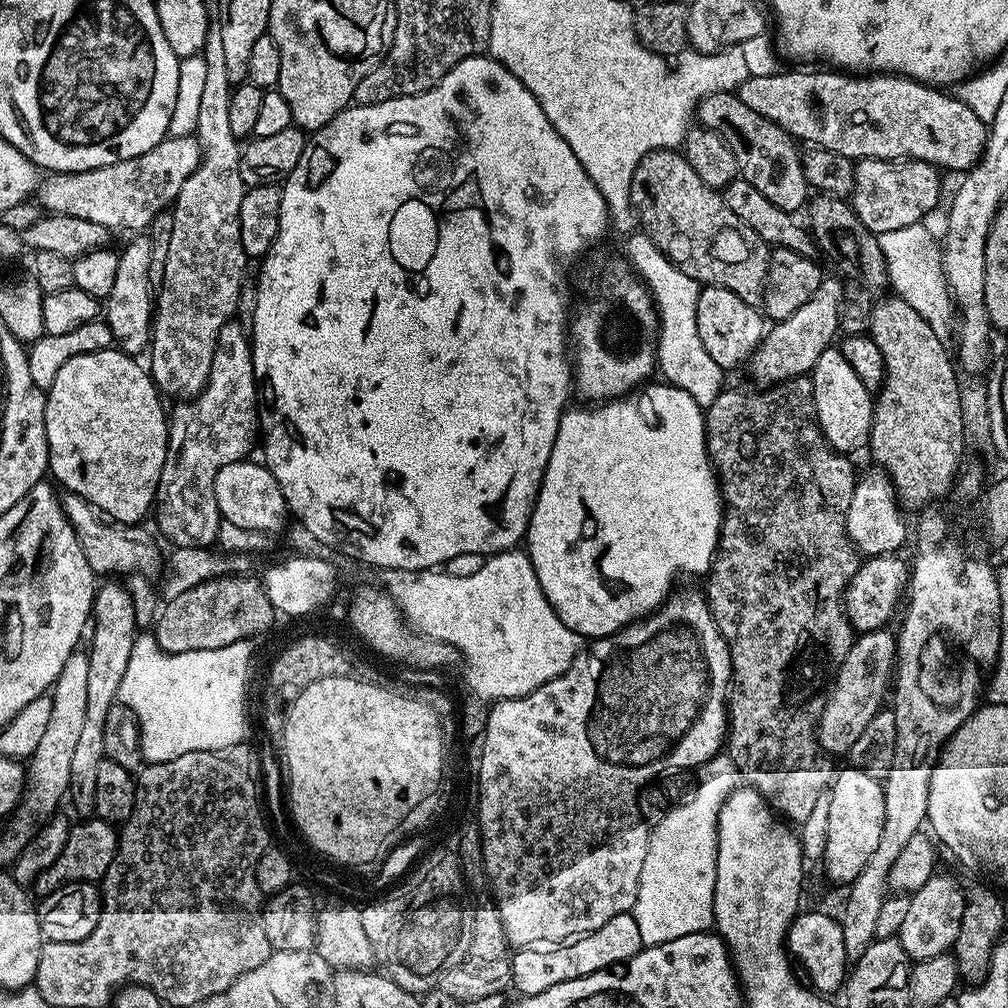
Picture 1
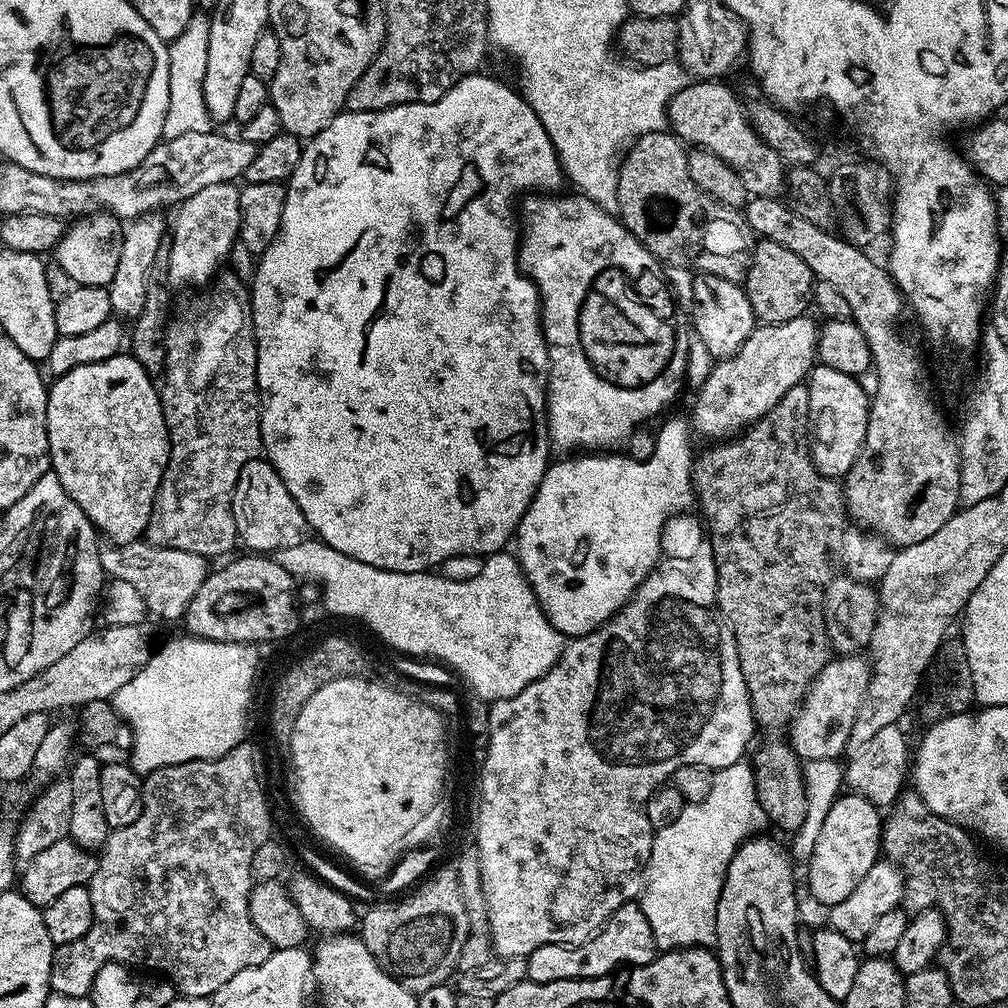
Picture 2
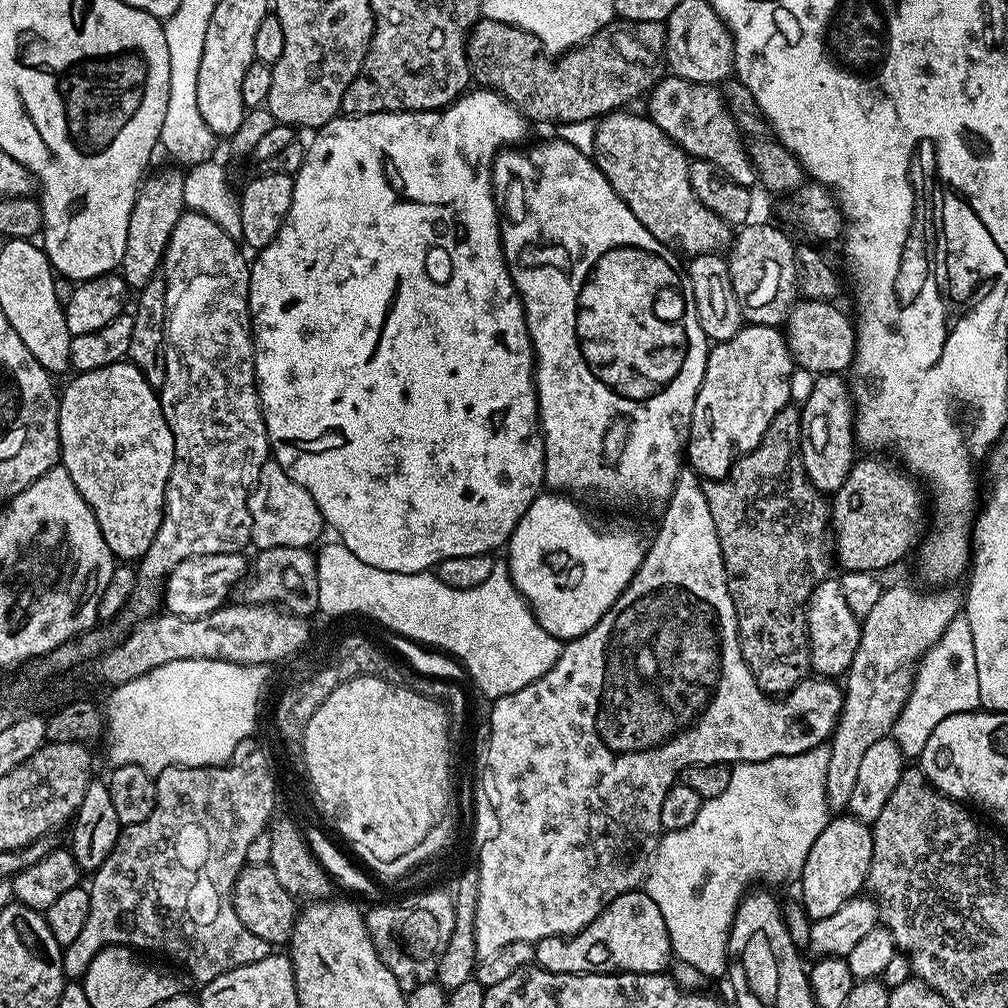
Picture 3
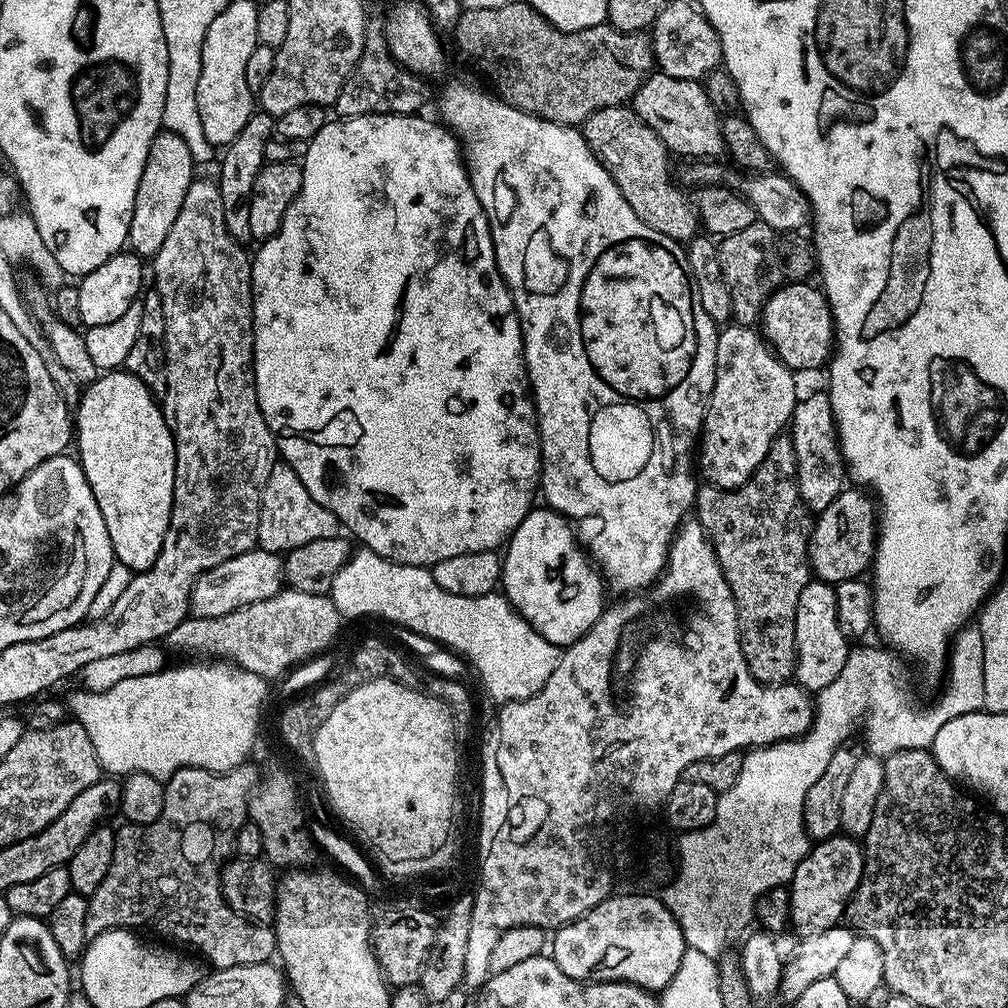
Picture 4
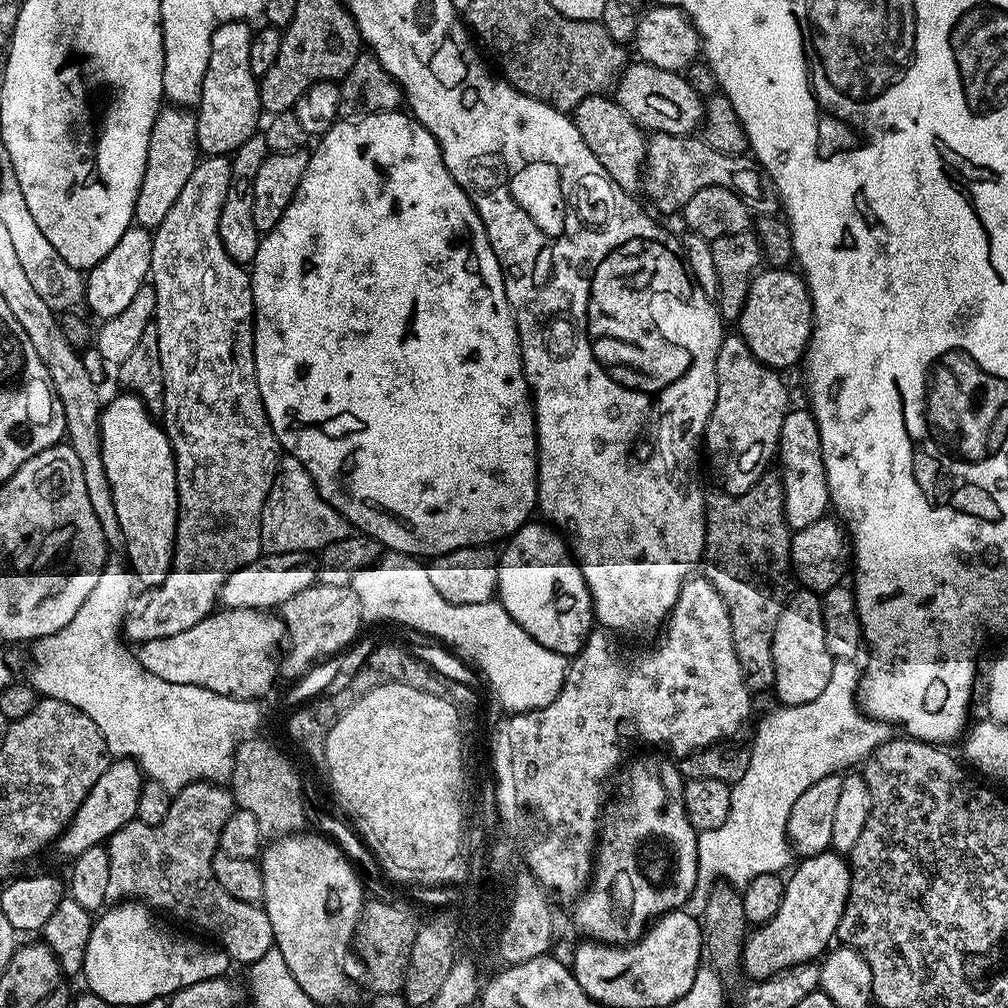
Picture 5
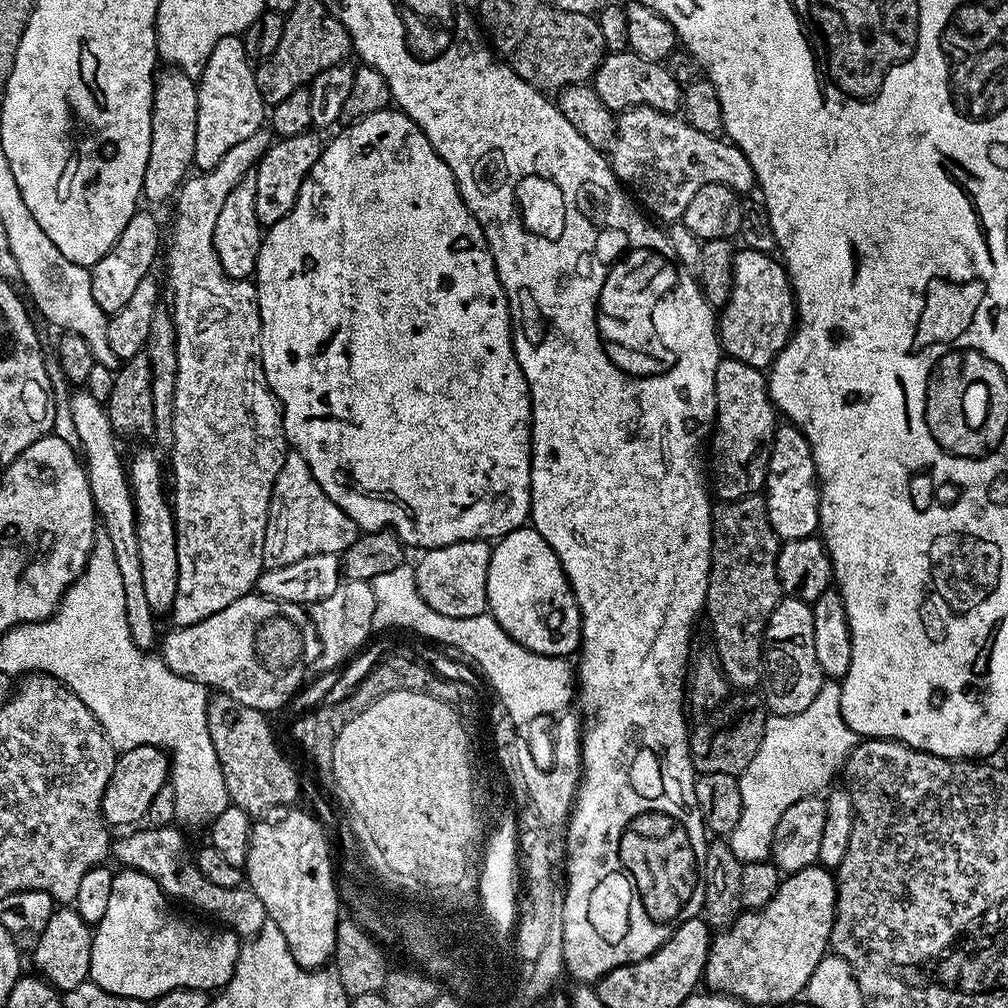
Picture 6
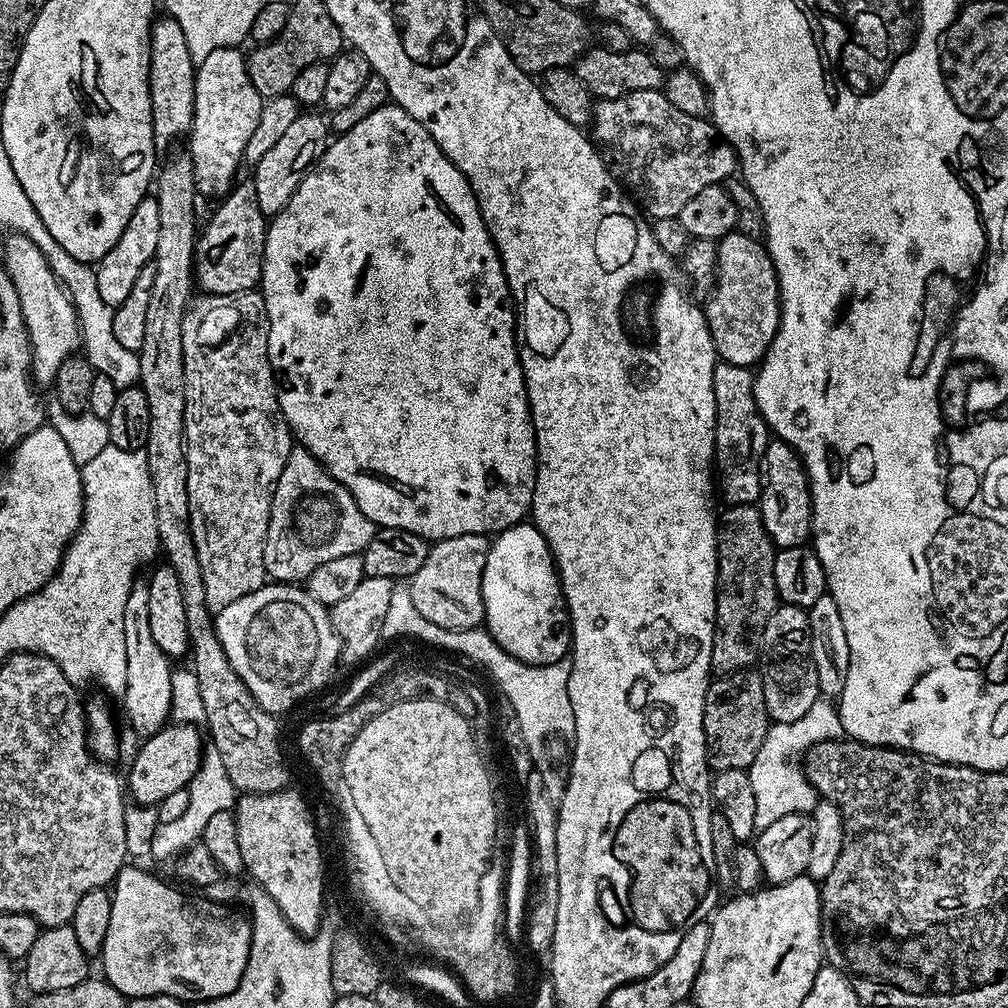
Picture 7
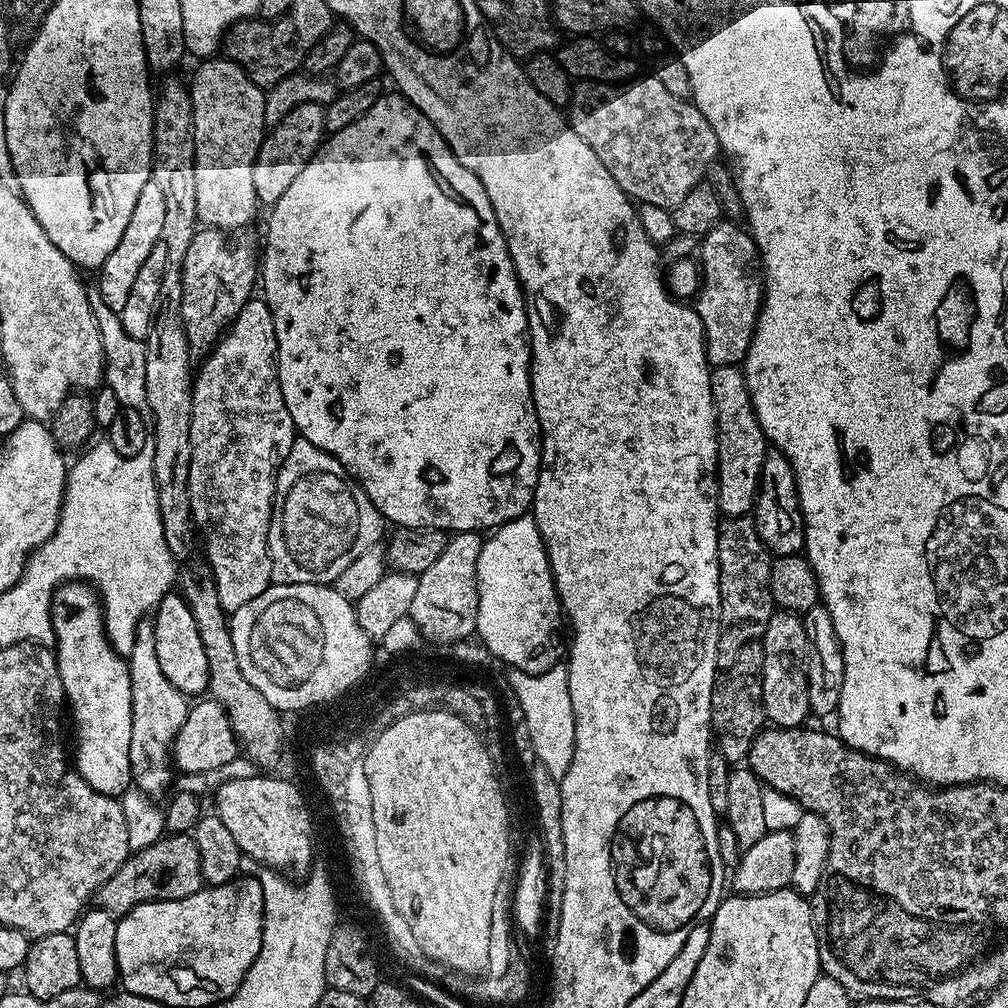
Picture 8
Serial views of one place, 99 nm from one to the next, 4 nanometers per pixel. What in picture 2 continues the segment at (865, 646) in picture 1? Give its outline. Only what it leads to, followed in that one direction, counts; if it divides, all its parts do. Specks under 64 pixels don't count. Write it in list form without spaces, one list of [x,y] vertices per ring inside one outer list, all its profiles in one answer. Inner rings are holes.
[[[840,654],[828,661],[818,678],[814,678],[799,710],[792,717],[790,743],[801,761],[836,762],[840,755],[845,755],[850,730],[854,730],[854,720],[858,718],[871,677],[872,666],[867,655]]]

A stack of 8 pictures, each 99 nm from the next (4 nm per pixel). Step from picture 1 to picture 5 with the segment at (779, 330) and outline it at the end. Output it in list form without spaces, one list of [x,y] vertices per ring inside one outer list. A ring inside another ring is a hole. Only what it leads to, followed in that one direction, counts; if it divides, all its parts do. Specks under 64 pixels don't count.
[[[725,335],[716,363],[718,394],[702,441],[719,491],[730,496],[746,494],[746,490],[769,471],[771,464],[768,463],[771,460],[773,463],[777,455],[782,422],[790,407],[788,388],[780,376],[783,375],[777,369],[767,368],[750,354],[750,346],[746,346],[741,336]]]

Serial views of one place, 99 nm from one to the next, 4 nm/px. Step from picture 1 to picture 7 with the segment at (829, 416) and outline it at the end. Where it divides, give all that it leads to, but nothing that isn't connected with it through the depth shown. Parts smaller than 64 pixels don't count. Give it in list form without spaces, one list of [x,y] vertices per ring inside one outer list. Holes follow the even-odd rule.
[[[779,438],[769,439],[764,451],[762,465],[762,487],[758,507],[766,534],[772,539],[777,549],[799,548],[809,539],[812,530],[812,493],[808,490],[808,476],[804,473],[804,464],[797,452],[786,441]]]

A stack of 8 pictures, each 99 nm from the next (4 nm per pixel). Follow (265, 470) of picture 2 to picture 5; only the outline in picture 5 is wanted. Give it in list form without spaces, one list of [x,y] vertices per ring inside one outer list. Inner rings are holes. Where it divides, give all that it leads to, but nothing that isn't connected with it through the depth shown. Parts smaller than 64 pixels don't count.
[[[281,455],[276,477],[270,486],[270,494],[266,494],[266,502],[262,506],[261,549],[269,556],[287,552],[316,554],[349,535],[350,525],[347,518],[325,502],[322,494],[318,494],[316,483],[310,478],[306,466],[302,466],[298,458]]]

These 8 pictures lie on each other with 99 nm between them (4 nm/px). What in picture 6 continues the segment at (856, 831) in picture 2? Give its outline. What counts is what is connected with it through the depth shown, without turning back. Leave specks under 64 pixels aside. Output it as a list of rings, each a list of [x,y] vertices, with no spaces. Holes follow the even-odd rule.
[[[813,866],[810,868],[803,868],[797,872],[791,873],[787,878],[781,879],[780,888],[770,898],[764,908],[757,908],[755,910],[741,911],[740,917],[734,921],[729,928],[717,931],[712,936],[712,946],[708,950],[708,961],[704,967],[703,983],[707,985],[711,991],[724,992],[727,996],[736,996],[740,1000],[745,1000],[749,1006],[756,1006],[756,1004],[788,1004],[796,995],[803,993],[807,989],[810,982],[810,974],[814,974],[814,966],[818,966],[818,962],[829,951],[830,945],[828,939],[832,933],[832,923],[836,917],[836,878],[829,869],[823,866]]]

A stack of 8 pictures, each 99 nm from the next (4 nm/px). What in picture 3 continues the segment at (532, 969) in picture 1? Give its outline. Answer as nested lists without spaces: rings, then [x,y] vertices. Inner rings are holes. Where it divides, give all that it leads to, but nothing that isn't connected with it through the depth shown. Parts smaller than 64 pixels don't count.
[[[643,890],[627,892],[614,898],[614,902],[610,902],[610,906],[606,906],[606,910],[602,910],[602,914],[598,914],[598,918],[594,918],[594,922],[590,922],[590,926],[586,926],[578,934],[567,938],[562,936],[542,938],[536,941],[535,946],[535,963],[548,972],[578,972],[581,974],[586,972],[601,974],[664,972],[669,967],[668,960],[673,959],[670,936],[666,930],[666,922],[662,919],[662,910],[658,910],[654,898],[650,898],[648,893]]]

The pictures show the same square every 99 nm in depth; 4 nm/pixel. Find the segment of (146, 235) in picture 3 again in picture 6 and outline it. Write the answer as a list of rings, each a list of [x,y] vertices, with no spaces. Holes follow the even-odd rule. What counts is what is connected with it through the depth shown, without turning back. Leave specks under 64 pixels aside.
[[[165,67],[157,71],[156,85],[152,95],[152,133],[150,134],[150,158],[146,158],[143,199],[160,204],[163,200],[171,201],[179,192],[181,184],[193,171],[192,159],[196,156],[198,141],[196,123],[198,122],[198,84],[193,77],[186,75],[181,68]]]

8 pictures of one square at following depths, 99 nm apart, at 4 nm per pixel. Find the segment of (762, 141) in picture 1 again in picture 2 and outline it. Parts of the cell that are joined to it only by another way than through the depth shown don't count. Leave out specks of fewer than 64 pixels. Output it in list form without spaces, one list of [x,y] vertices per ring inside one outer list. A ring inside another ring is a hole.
[[[700,80],[699,82],[689,82],[685,88],[678,90],[668,103],[668,128],[685,145],[693,148],[705,148],[710,150],[710,154],[718,154],[722,162],[729,164],[742,178],[742,186],[746,186],[749,197],[753,196],[775,196],[779,197],[786,188],[786,165],[781,160],[778,153],[770,150],[762,138],[752,129],[752,123],[748,120],[748,114],[745,105],[740,104],[740,100],[724,85],[724,82],[716,80]]]

